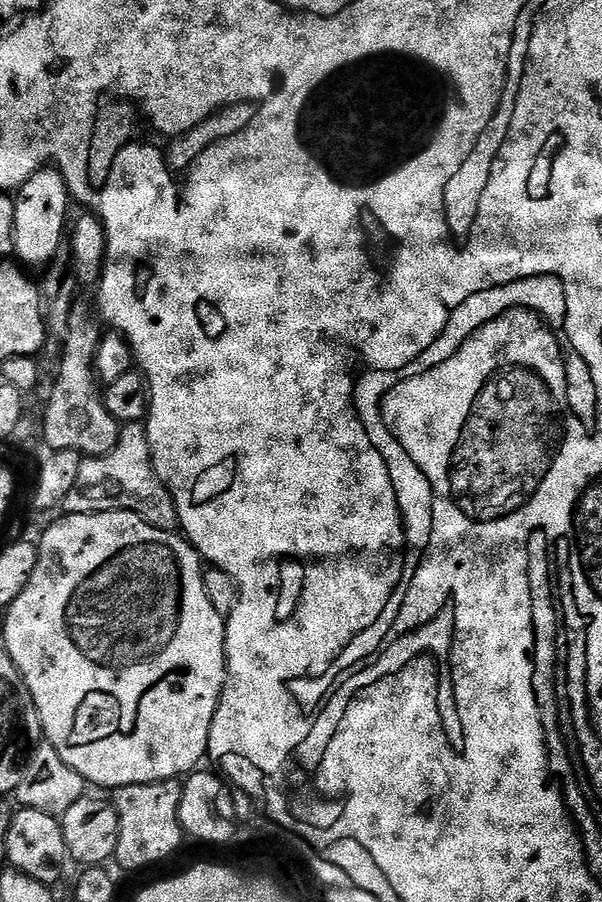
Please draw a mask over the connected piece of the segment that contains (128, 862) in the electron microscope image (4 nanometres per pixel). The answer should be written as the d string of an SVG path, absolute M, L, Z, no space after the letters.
M179 779L153 784L122 786L111 793L110 803L118 814L118 846L115 863L124 868L148 868L172 856L186 840L180 824L182 784Z

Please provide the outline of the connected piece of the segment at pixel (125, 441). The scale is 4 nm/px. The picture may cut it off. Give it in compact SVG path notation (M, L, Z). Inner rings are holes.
M143 423L125 425L115 449L106 455L83 459L76 483L62 506L69 515L123 511L136 513L148 524L167 532L179 529L176 503L157 478L149 452L147 427Z

